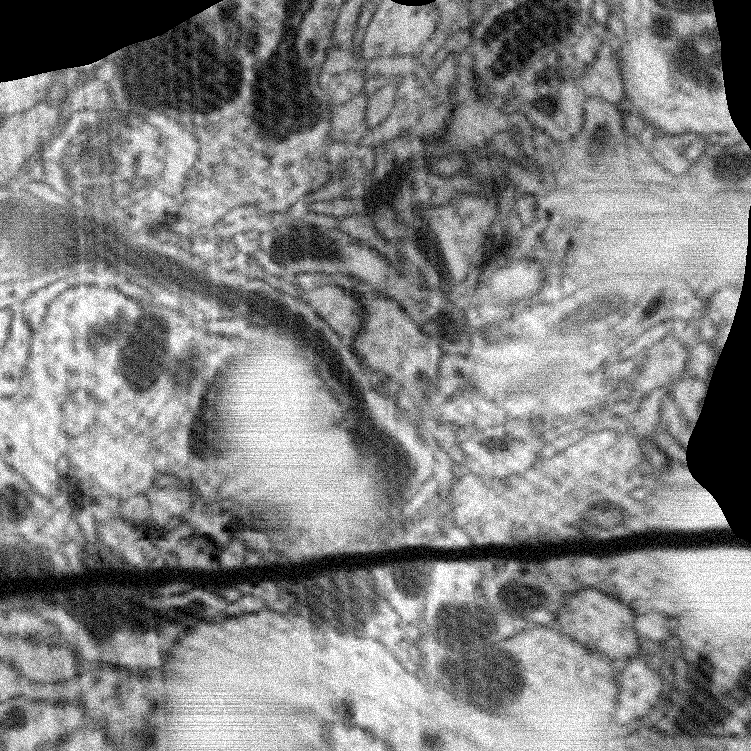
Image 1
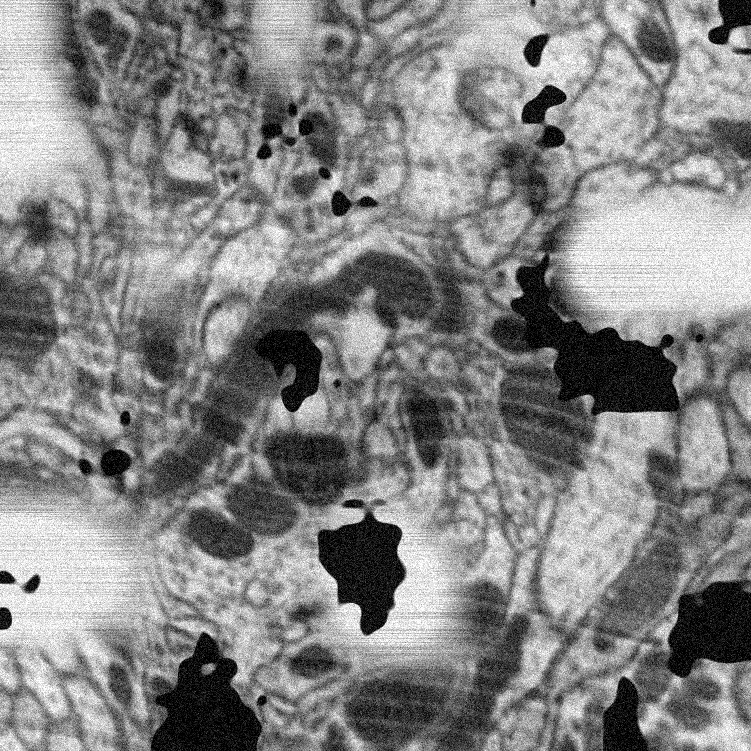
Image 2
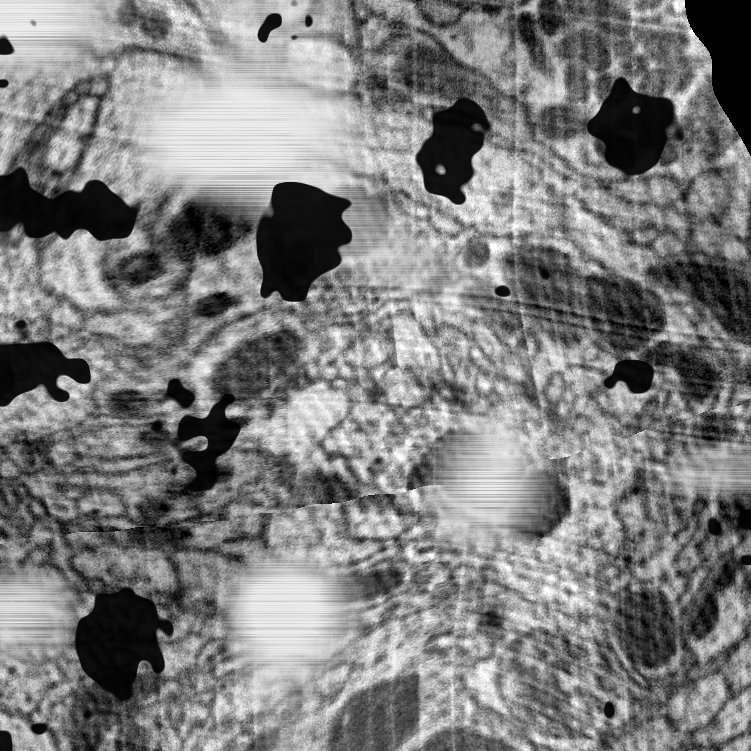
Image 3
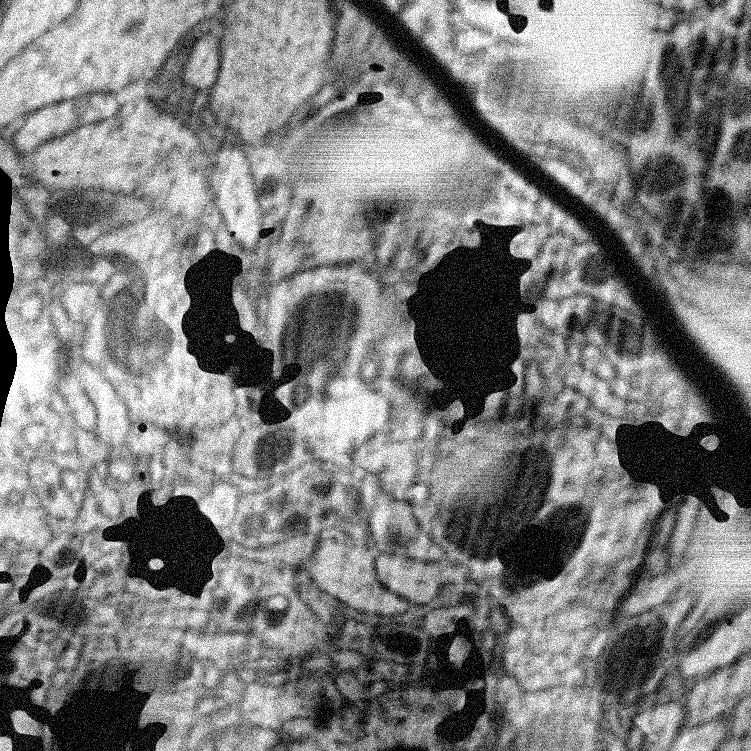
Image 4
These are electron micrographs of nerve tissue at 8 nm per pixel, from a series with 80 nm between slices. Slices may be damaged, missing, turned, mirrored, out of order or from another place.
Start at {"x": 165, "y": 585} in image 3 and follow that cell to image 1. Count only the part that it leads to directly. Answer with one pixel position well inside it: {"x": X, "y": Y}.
{"x": 522, "y": 281}

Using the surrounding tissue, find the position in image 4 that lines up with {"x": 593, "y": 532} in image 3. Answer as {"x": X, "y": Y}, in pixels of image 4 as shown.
{"x": 601, "y": 566}

